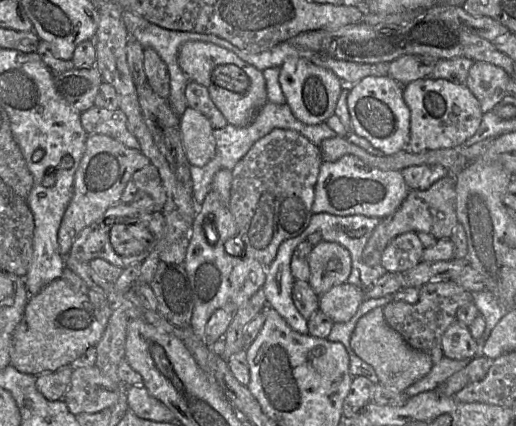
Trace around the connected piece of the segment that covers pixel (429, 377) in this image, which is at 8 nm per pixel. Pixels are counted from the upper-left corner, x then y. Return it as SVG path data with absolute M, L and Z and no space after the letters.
M443 356L438 363L432 366L425 377L409 386L404 392L408 397L413 397L425 391L435 390L445 380L467 366L470 360L454 360Z

